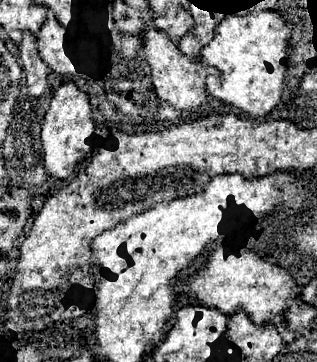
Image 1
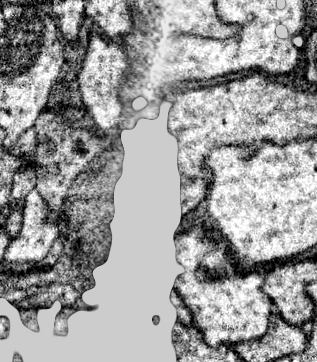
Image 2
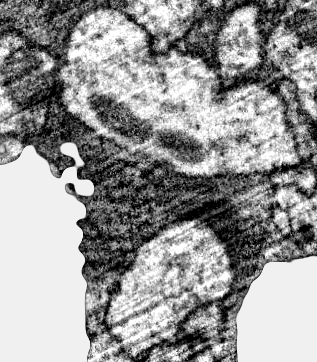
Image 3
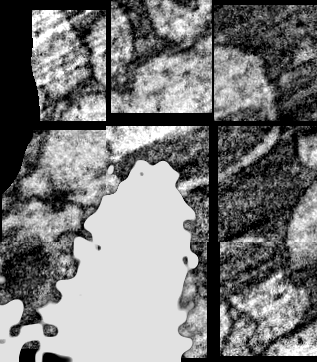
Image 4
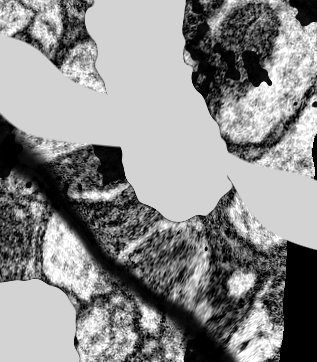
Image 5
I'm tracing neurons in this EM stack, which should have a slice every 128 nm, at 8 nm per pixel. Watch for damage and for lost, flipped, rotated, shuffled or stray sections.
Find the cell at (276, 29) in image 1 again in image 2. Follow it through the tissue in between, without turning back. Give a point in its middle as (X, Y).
(269, 2)

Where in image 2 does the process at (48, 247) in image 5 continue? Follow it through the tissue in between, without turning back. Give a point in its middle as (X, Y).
(228, 306)

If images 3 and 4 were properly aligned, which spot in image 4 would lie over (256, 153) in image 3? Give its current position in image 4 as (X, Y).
(88, 172)

